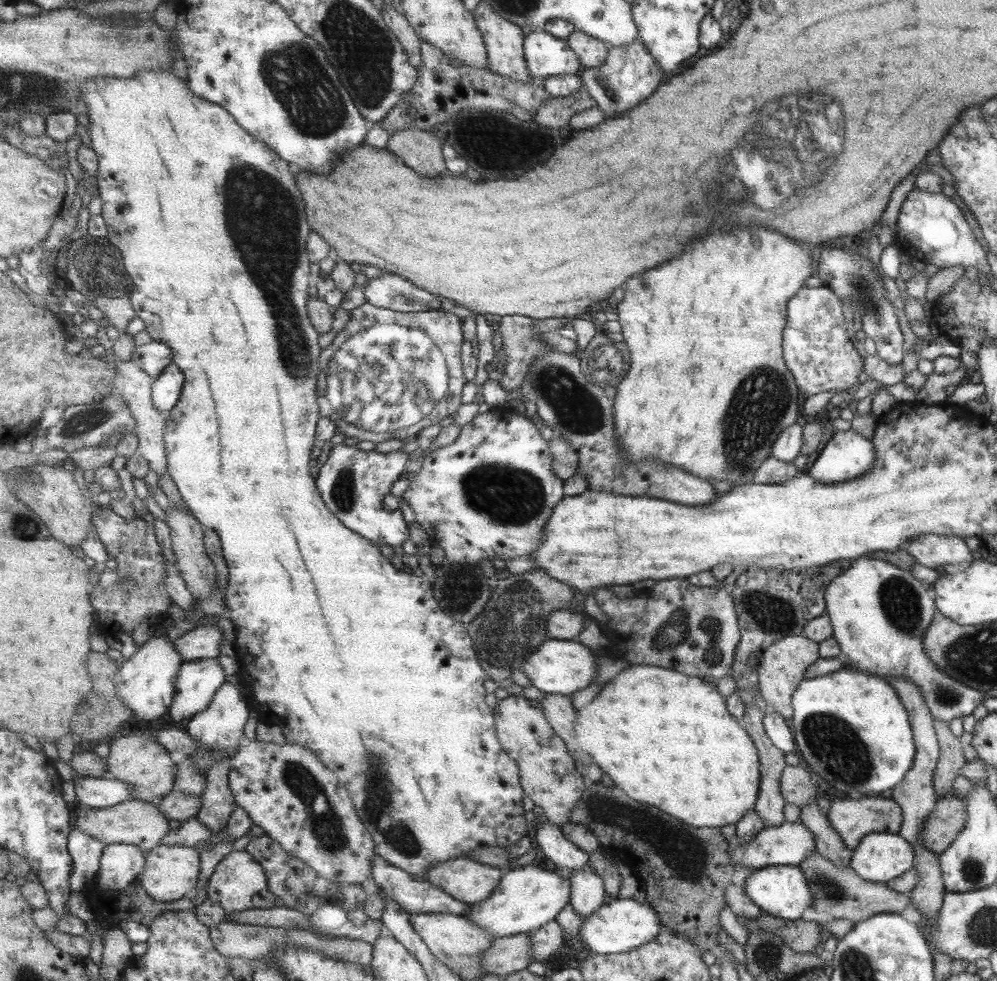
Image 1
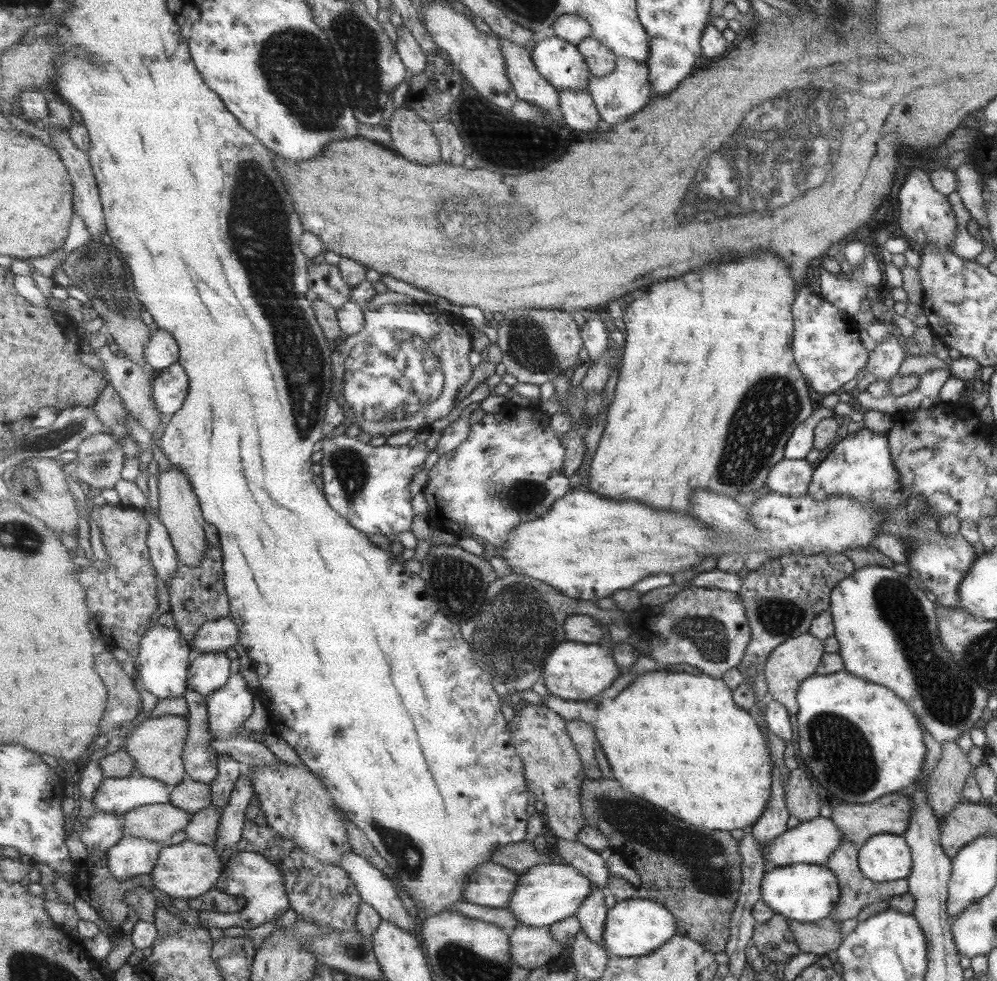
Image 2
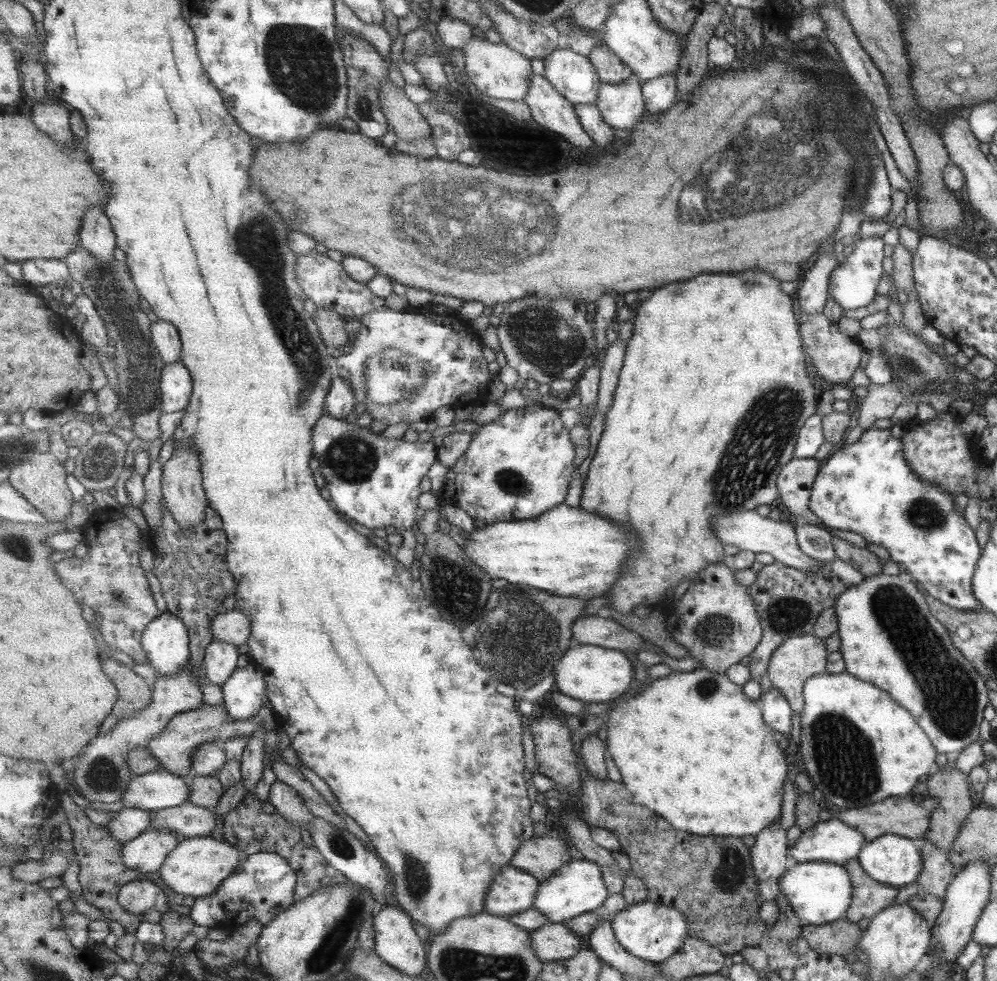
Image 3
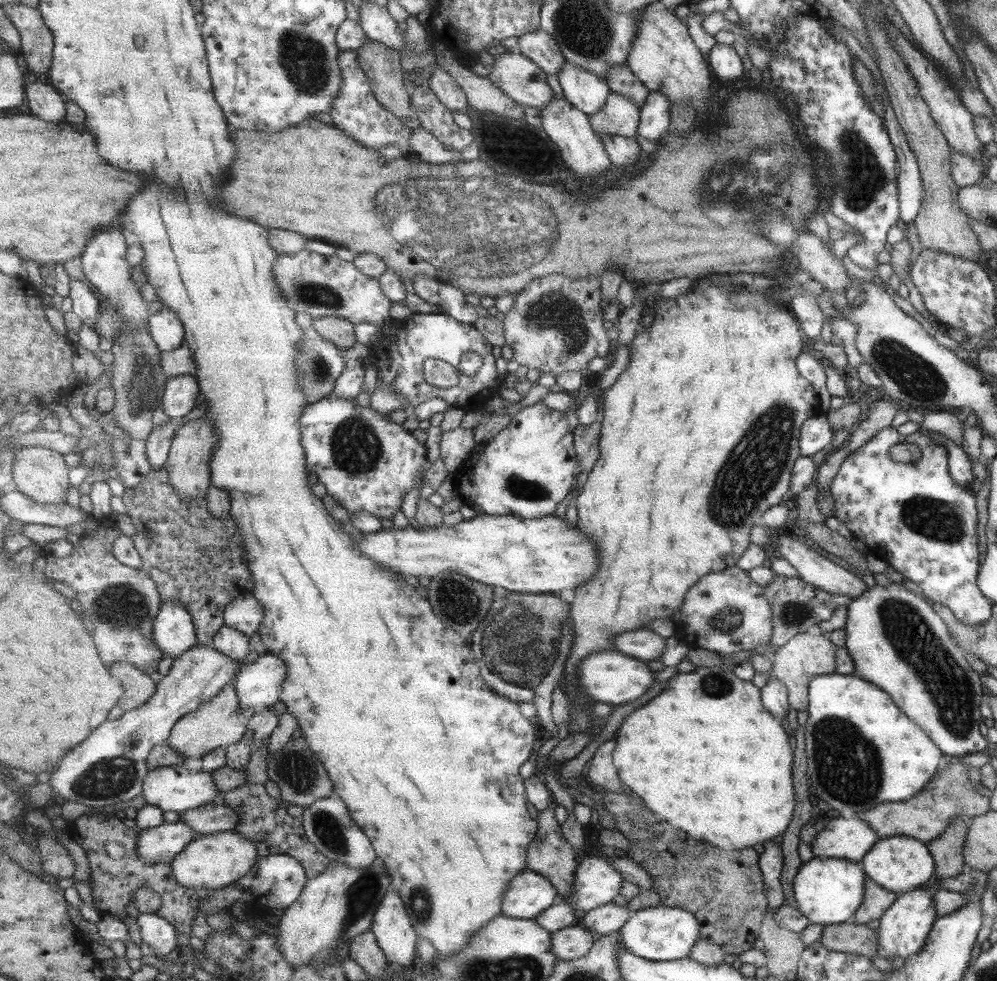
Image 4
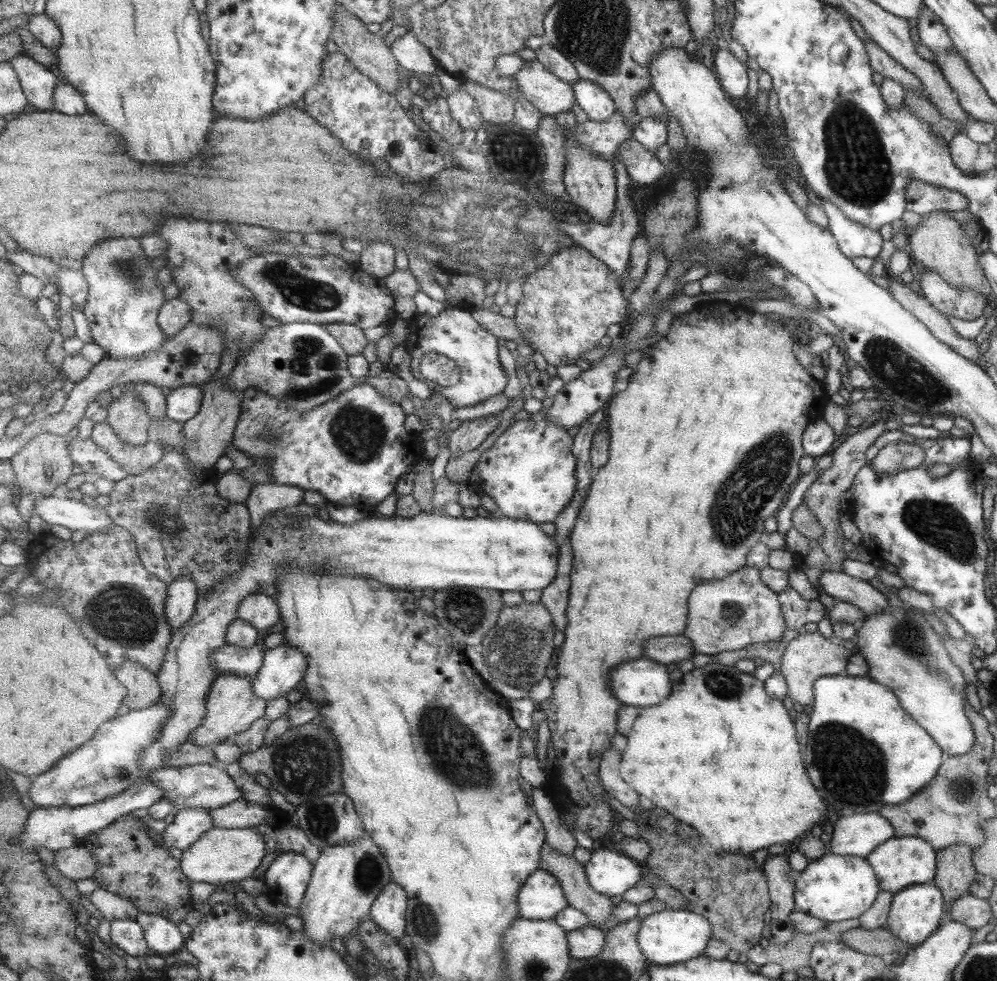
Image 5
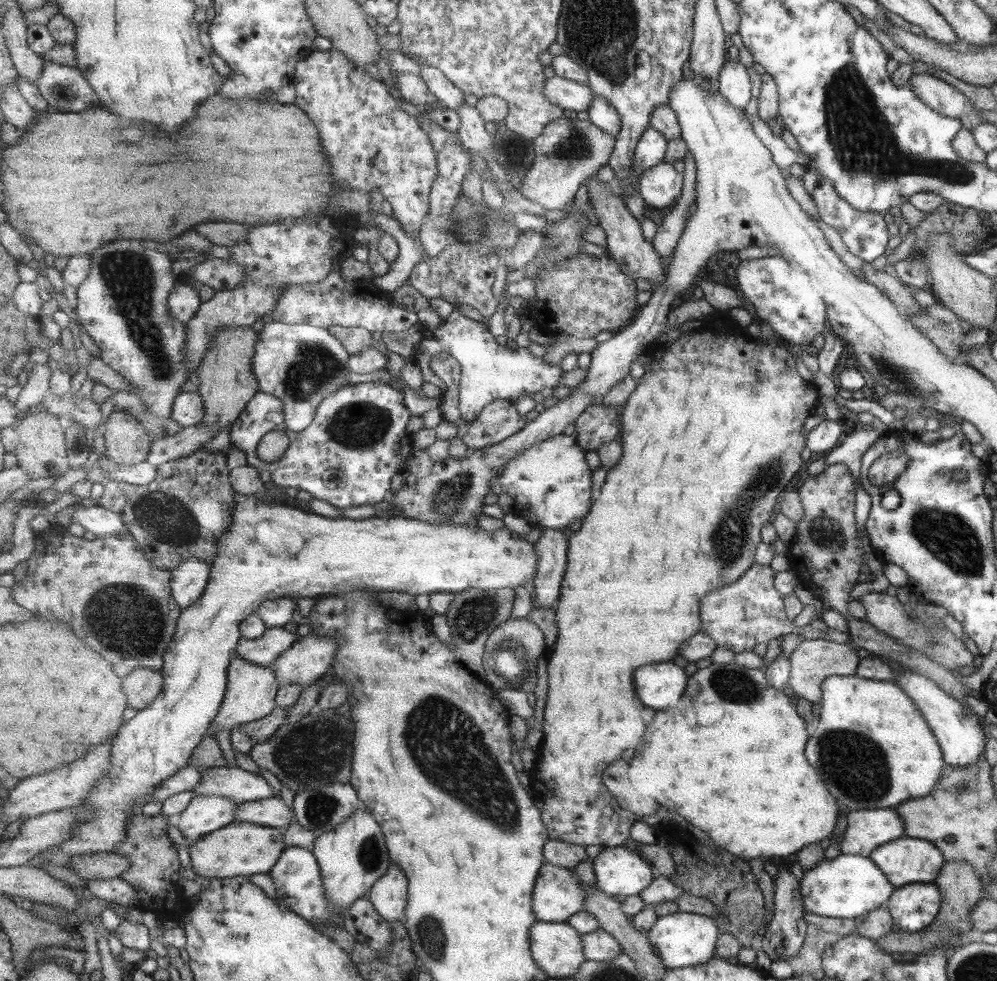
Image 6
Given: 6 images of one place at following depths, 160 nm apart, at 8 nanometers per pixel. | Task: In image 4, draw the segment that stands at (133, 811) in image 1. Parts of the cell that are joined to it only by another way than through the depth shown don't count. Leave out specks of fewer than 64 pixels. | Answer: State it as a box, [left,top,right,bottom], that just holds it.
[179,798,238,836]

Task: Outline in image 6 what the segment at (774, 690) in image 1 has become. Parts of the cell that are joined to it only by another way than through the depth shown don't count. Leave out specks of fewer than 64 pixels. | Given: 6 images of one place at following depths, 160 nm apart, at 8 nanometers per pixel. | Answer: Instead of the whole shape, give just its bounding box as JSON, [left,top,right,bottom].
[788,638,857,704]

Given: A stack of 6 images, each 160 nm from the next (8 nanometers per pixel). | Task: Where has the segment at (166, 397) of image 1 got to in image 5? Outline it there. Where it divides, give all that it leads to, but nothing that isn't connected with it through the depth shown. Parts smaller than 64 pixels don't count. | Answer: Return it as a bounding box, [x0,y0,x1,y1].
[167,385,204,423]

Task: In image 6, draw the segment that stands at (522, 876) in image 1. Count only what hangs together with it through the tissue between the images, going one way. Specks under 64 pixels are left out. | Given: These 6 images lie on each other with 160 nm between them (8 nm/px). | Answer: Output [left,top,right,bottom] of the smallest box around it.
[593,845,653,897]

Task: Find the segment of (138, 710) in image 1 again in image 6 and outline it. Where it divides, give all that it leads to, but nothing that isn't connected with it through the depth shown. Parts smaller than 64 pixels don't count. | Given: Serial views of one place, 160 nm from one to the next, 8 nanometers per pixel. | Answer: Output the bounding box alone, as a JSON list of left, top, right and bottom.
[172,558,211,611]

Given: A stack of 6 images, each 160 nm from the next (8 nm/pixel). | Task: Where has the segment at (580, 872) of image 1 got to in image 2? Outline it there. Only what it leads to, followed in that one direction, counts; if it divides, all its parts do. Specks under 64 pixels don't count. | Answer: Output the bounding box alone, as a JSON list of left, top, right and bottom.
[575,886,609,947]

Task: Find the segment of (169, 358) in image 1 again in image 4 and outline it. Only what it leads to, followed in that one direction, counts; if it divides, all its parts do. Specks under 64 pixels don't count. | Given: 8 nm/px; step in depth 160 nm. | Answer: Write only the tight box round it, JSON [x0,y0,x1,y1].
[148,307,186,352]

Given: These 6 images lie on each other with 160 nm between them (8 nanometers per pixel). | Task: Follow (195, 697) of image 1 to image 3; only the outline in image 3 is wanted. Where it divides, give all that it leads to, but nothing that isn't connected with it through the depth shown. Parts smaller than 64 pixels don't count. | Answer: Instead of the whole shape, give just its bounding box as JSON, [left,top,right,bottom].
[204,641,241,687]

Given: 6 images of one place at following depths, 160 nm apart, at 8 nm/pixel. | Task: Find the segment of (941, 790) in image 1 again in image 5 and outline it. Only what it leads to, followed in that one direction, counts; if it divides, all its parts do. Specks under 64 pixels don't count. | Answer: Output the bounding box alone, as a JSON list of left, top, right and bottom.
[935,843,976,920]

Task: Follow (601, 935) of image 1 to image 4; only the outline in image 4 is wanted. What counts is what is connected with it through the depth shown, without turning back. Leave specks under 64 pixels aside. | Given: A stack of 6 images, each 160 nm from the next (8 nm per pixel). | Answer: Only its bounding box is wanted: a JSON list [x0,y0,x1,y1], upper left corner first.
[620,905,699,962]

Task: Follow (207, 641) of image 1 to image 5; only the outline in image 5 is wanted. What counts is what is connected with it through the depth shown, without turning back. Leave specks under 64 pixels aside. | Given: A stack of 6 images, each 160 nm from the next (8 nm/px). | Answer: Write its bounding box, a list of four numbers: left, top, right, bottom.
[238,593,281,632]

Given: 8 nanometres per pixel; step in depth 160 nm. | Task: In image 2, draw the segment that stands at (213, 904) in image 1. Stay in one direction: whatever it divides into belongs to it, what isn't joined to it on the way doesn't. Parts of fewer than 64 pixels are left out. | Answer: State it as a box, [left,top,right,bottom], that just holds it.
[198,851,290,928]

